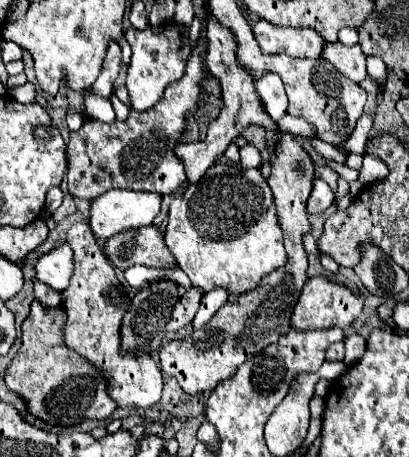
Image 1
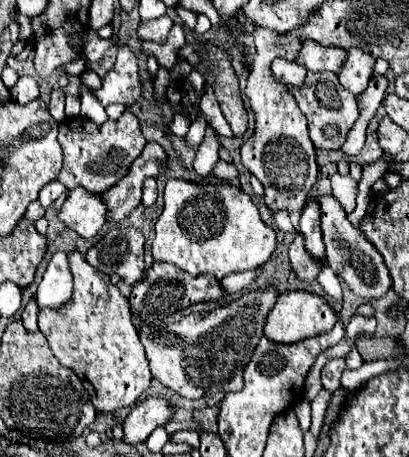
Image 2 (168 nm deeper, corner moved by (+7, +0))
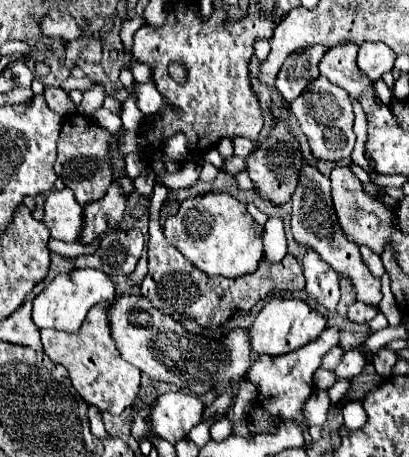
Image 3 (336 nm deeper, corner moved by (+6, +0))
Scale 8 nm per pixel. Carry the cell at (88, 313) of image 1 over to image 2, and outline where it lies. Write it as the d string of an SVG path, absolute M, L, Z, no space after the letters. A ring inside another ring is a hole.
M79 250L69 252L69 270L73 276L73 296L57 310L41 310L39 330L45 334L53 356L77 372L97 412L117 412L135 404L149 390L149 360L131 322L127 298L111 278L93 268Z

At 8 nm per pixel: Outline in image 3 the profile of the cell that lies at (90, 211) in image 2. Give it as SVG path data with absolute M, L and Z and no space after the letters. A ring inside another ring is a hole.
M70 188L54 190L44 202L44 218L50 236L64 242L76 242L82 230L82 206L74 200Z

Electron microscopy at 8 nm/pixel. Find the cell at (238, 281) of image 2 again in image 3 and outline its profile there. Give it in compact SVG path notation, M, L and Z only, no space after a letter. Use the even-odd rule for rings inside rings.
M272 216L264 224L264 254L268 262L280 262L286 254L284 220L280 216Z

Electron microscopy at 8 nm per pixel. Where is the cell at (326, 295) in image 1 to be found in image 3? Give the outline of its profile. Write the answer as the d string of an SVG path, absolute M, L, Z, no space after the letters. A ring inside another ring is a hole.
M272 298L254 318L254 324L250 328L250 346L252 356L280 356L286 352L292 352L314 338L320 336L320 332L326 328L326 318L320 316L316 310L312 310L302 300L286 300L286 298Z

